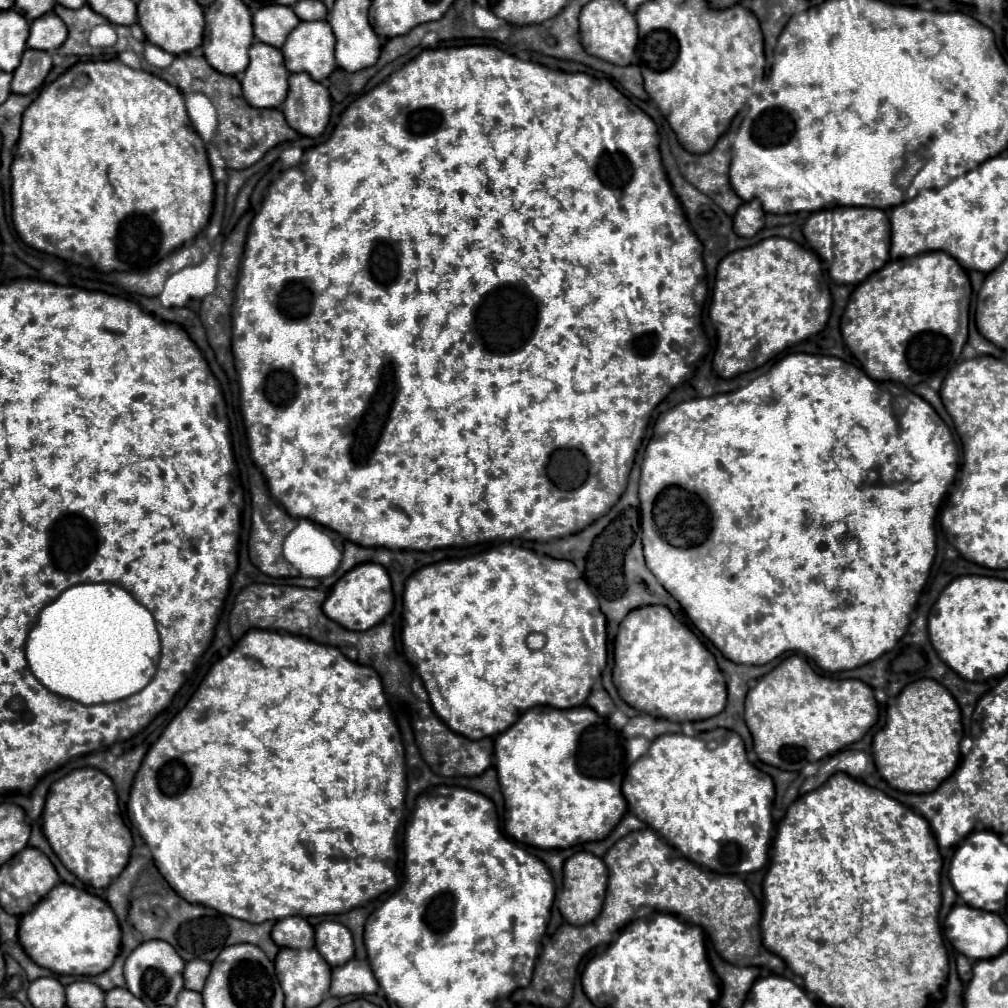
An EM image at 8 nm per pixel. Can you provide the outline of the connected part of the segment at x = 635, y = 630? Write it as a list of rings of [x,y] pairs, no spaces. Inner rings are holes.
[[[643,606],[635,612],[629,612],[615,638],[615,666],[613,666],[613,684],[619,690],[619,696],[633,708],[659,716],[671,722],[695,722],[717,716],[727,702],[725,678],[715,662],[715,656],[703,646],[703,642],[681,624],[669,608],[665,606]]]

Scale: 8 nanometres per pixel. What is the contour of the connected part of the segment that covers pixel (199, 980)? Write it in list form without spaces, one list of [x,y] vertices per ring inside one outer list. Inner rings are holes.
[[[191,960],[185,964],[183,970],[183,978],[185,978],[185,988],[187,990],[195,990],[201,992],[203,984],[207,980],[207,972],[211,970],[211,966],[205,960]]]

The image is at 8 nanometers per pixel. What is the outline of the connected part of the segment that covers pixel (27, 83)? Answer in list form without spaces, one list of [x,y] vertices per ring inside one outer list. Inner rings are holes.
[[[27,48],[23,52],[19,68],[15,68],[15,72],[13,72],[11,92],[31,94],[45,82],[49,70],[51,70],[51,54]]]

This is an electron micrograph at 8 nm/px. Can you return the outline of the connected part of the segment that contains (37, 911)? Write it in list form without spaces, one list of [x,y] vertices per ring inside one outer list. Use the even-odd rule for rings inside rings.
[[[61,882],[21,918],[19,942],[35,964],[55,974],[97,976],[111,968],[119,952],[121,930],[105,900]]]

